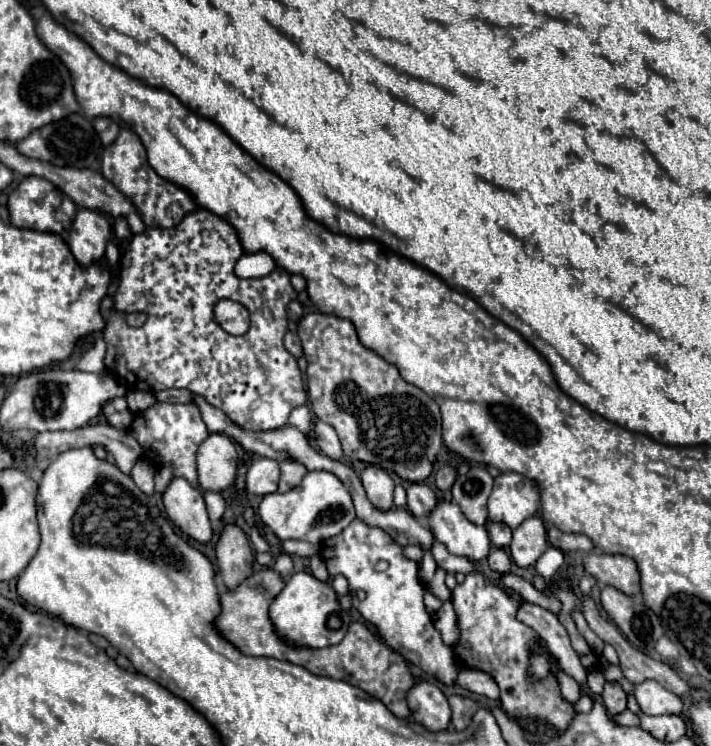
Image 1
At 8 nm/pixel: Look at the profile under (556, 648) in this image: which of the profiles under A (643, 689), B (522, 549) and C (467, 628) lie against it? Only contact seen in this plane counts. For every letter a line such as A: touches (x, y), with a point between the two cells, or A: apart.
A: apart
B: apart
C: touches (528, 625)

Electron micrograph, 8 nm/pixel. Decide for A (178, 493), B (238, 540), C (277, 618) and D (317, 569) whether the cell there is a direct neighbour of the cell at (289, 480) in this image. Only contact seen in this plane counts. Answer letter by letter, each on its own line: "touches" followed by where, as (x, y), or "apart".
A: apart
B: apart
C: apart
D: apart

